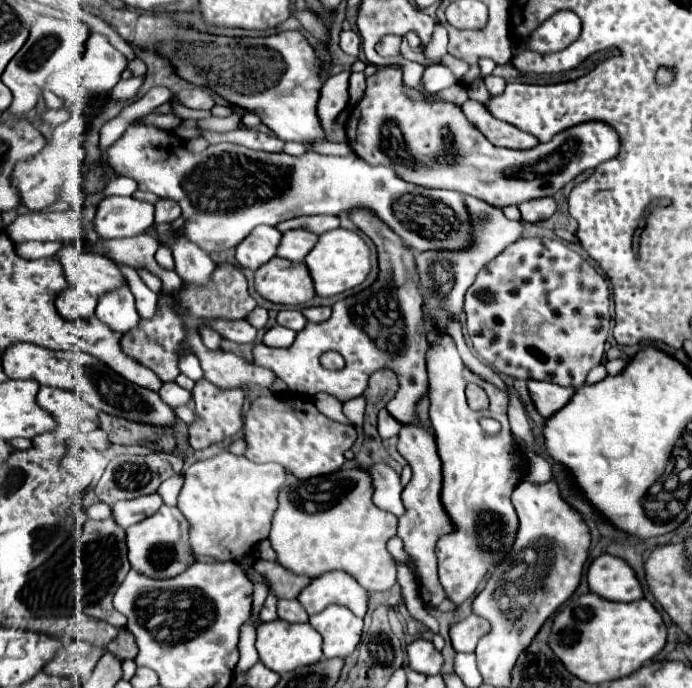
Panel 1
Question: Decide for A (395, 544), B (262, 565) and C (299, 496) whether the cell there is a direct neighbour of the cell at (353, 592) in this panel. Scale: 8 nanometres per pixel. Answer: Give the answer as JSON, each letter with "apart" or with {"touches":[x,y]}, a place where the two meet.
{"A":"apart","B":{"touches":[303,587]},"C":{"touches":[345,572]}}

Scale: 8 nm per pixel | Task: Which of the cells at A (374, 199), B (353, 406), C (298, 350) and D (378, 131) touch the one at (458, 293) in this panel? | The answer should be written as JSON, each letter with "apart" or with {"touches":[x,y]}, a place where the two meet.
{"A":{"touches":[469,233]},"B":"apart","C":{"touches":[419,291]},"D":{"touches":[483,200]}}

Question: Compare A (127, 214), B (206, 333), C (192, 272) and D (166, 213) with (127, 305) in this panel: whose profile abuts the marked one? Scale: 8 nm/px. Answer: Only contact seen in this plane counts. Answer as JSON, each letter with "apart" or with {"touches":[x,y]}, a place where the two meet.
{"A":"apart","B":"apart","C":"apart","D":"apart"}

